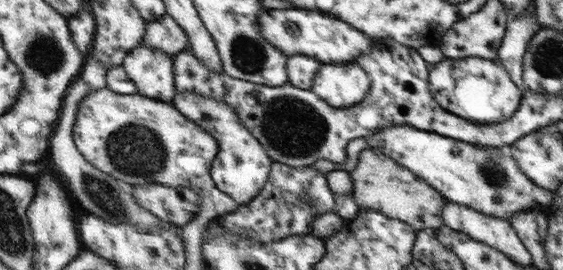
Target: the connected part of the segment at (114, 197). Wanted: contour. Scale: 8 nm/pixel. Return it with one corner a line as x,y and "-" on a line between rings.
78,79
78,82
73,83
69,94
66,96
65,108
52,138
51,150
48,152
49,156
52,156
53,169
60,172
59,176
72,195
72,199
76,198
78,205
84,206
85,212
100,215
102,219
112,223
128,222
132,223
133,226
140,226
143,230
151,230
155,226
170,226
173,227
173,230
181,229
177,224
161,219
158,215
152,214
146,207
138,204
134,196
130,194
127,183
98,170
77,149
74,142
74,124
76,123
77,110
81,101
91,92
84,80

